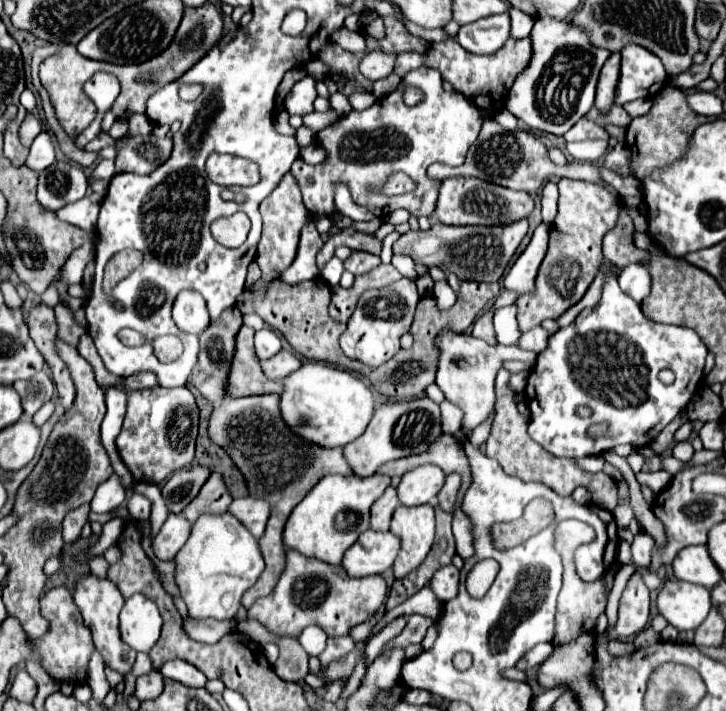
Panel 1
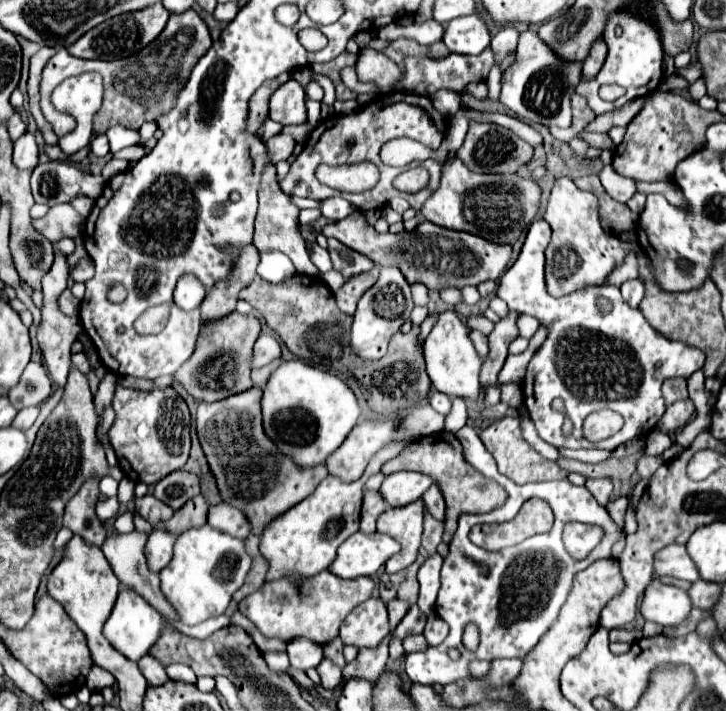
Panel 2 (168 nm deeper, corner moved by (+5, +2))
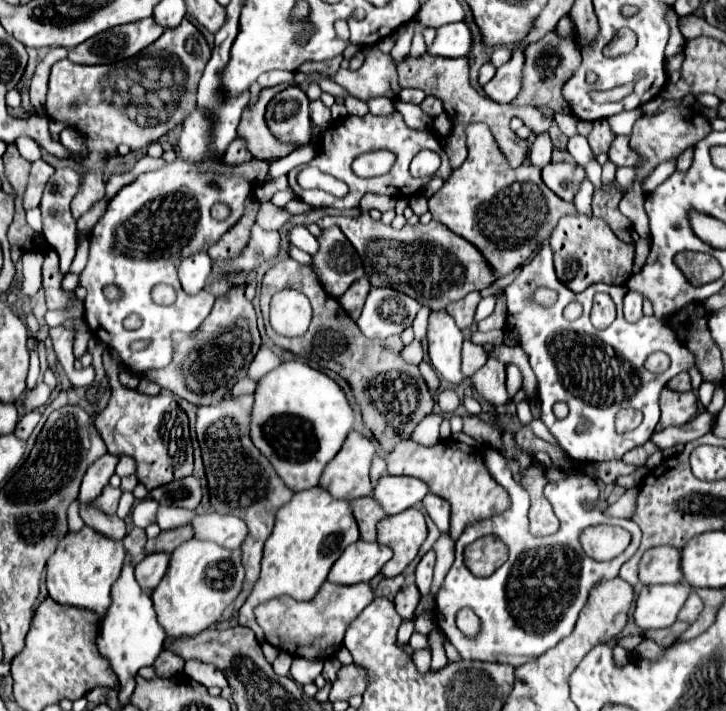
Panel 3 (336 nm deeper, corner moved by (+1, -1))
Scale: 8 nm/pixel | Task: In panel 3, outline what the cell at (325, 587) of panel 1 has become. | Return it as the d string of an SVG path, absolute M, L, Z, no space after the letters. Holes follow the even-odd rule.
M325 582L315 594L315 598L307 602L297 602L289 596L281 596L259 604L255 608L255 618L265 632L265 640L275 648L287 650L289 654L297 656L327 660L341 648L343 634L349 622L355 620L357 614L371 602L373 602L373 590L367 582L359 582L353 586L339 586L333 582Z

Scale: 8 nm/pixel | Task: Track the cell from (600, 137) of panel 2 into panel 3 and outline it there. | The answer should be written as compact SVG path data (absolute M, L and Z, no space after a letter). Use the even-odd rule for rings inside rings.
M617 136L607 154L609 154L609 160L615 166L635 166L635 164L639 164L639 156L635 156L631 152L627 136Z

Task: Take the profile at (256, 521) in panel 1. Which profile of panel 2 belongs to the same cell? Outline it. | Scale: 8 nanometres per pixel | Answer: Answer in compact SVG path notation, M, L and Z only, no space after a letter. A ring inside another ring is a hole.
M229 503L213 505L207 511L207 523L213 529L219 529L221 533L227 533L227 535L237 537L237 539L245 539L249 535L249 531L251 531L247 517Z

